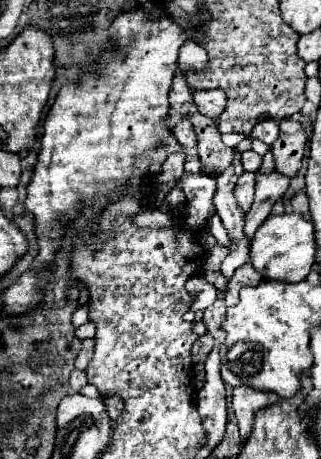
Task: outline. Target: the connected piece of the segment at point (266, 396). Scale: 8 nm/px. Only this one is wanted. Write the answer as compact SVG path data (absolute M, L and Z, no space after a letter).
M241 385L233 391L233 401L231 403L233 403L233 409L235 409L235 417L237 417L237 425L239 425L243 443L251 433L255 411L275 403L277 399L279 397L275 393L253 389L253 387L247 387L247 385Z

